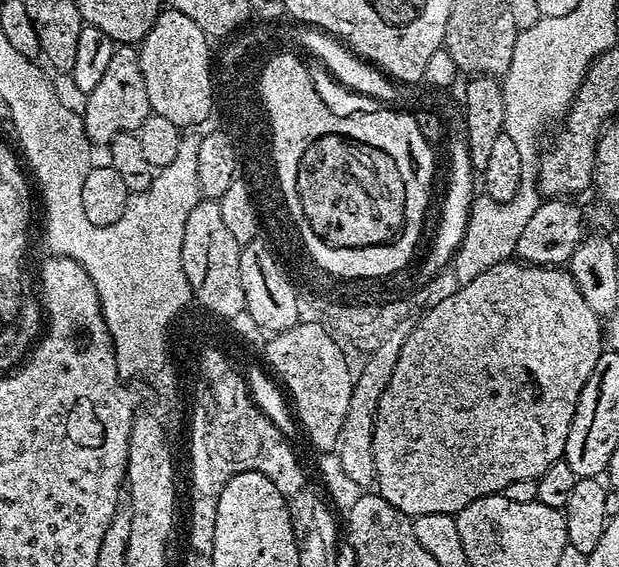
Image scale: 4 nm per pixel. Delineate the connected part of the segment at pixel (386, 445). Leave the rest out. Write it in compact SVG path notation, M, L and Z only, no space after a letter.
M509 259L482 271L478 279L453 288L449 297L444 297L424 318L415 322L412 333L405 339L396 365L392 369L388 386L382 391L373 419L372 455L374 485L380 497L386 499L398 511L414 518L418 515L457 514L467 504L492 494L503 494L510 483L518 479L535 481L543 475L546 467L561 460L566 447L566 435L570 435L570 423L578 407L578 395L586 379L594 371L602 352L602 321L582 299L582 291L574 283L571 273L564 267L550 265L526 265L516 259Z

